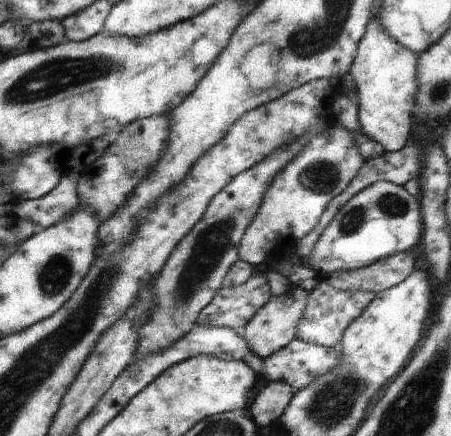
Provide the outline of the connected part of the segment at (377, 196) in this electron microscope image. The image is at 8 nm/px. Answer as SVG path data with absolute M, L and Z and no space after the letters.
M377 181L371 186L365 187L359 194L354 195L338 210L328 227L320 234L318 241L310 256L306 257L308 265L317 273L318 278L326 278L335 271L355 270L379 259L391 255L408 252L422 239L422 219L419 200L408 193L404 186L392 182Z

